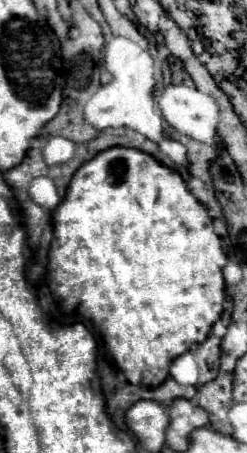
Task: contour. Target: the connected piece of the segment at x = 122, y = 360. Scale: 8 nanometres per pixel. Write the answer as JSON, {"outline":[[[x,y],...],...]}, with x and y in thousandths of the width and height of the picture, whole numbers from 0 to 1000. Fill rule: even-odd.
{"outline":[[[437,327],[381,344],[372,353],[340,358],[291,389],[267,433],[243,446],[243,455],[211,472],[211,499],[219,499],[219,525],[202,534],[194,552],[194,583],[186,583],[186,623],[211,645],[211,653],[243,667],[243,680],[259,693],[332,693],[340,706],[372,706],[389,733],[413,742],[429,777],[445,795],[482,817],[510,826],[526,848],[567,852],[648,852],[680,834],[680,812],[696,795],[745,777],[761,777],[785,759],[818,759],[842,746],[842,733],[858,715],[899,693],[899,667],[907,667],[907,614],[899,592],[915,587],[915,561],[899,556],[891,525],[866,512],[858,481],[842,477],[834,459],[777,433],[777,424],[753,415],[737,389],[648,362],[615,340],[583,340],[551,327]]]}

